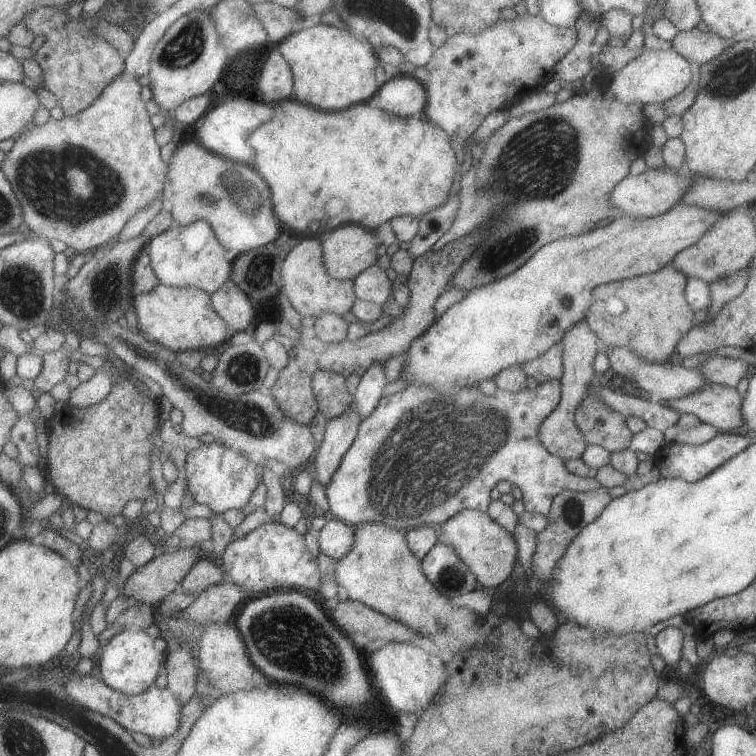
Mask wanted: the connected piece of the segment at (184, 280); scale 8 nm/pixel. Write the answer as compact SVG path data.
M210 221L191 225L176 224L164 234L153 238L135 264L135 294L152 292L162 283L171 287L198 287L217 293L232 279L234 261L226 260L227 248Z

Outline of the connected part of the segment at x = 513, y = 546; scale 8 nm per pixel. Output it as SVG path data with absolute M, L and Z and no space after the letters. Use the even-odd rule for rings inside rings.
M464 509L438 528L439 540L452 545L484 587L496 588L515 576L518 545L512 533L486 512Z

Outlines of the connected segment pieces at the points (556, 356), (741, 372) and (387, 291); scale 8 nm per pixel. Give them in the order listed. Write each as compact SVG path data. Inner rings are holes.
M560 345L554 346L542 356L522 366L527 376L532 376L538 384L560 381L564 374L563 349Z
M718 356L708 358L699 369L708 383L727 387L736 387L742 378L749 377L753 372L743 360Z
M371 266L355 280L355 283L360 299L381 305L390 303L390 298L394 294L395 282L390 280L388 272L382 266Z

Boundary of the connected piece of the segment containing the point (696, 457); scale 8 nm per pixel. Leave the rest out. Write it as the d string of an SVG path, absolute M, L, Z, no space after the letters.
M745 431L722 433L719 432L711 441L701 445L691 445L672 441L666 443L655 455L654 461L660 474L665 479L684 479L686 482L695 483L720 468L733 456L740 454L752 443Z

